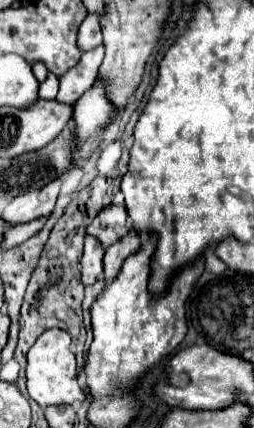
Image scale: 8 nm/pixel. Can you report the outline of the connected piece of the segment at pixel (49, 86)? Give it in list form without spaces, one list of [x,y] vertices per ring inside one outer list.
[[[48,75],[46,81],[40,85],[38,97],[40,99],[54,99],[58,93],[58,77],[56,75]]]

